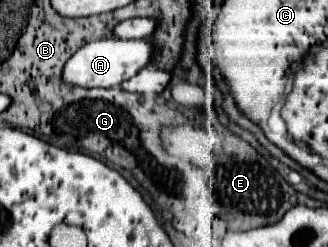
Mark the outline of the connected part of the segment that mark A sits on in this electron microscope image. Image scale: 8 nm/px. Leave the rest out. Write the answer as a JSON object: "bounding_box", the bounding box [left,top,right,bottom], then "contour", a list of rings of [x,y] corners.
{"bounding_box":[63,39,155,87],"contour":[[[101,39],[101,41],[91,41],[83,45],[69,61],[67,67],[63,69],[63,79],[71,85],[79,87],[117,87],[123,81],[131,79],[137,75],[141,69],[151,65],[155,53],[155,45],[149,39]]]}

